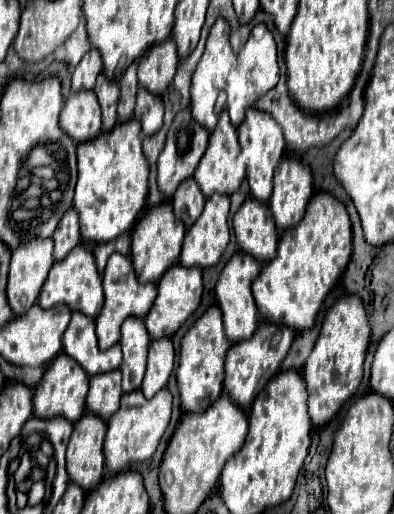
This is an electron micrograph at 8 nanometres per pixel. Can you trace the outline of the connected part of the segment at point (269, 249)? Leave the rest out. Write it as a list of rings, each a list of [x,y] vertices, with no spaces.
[[[247,198],[233,216],[233,232],[243,252],[249,252],[261,262],[273,260],[279,234],[273,224],[273,214],[265,202]]]

